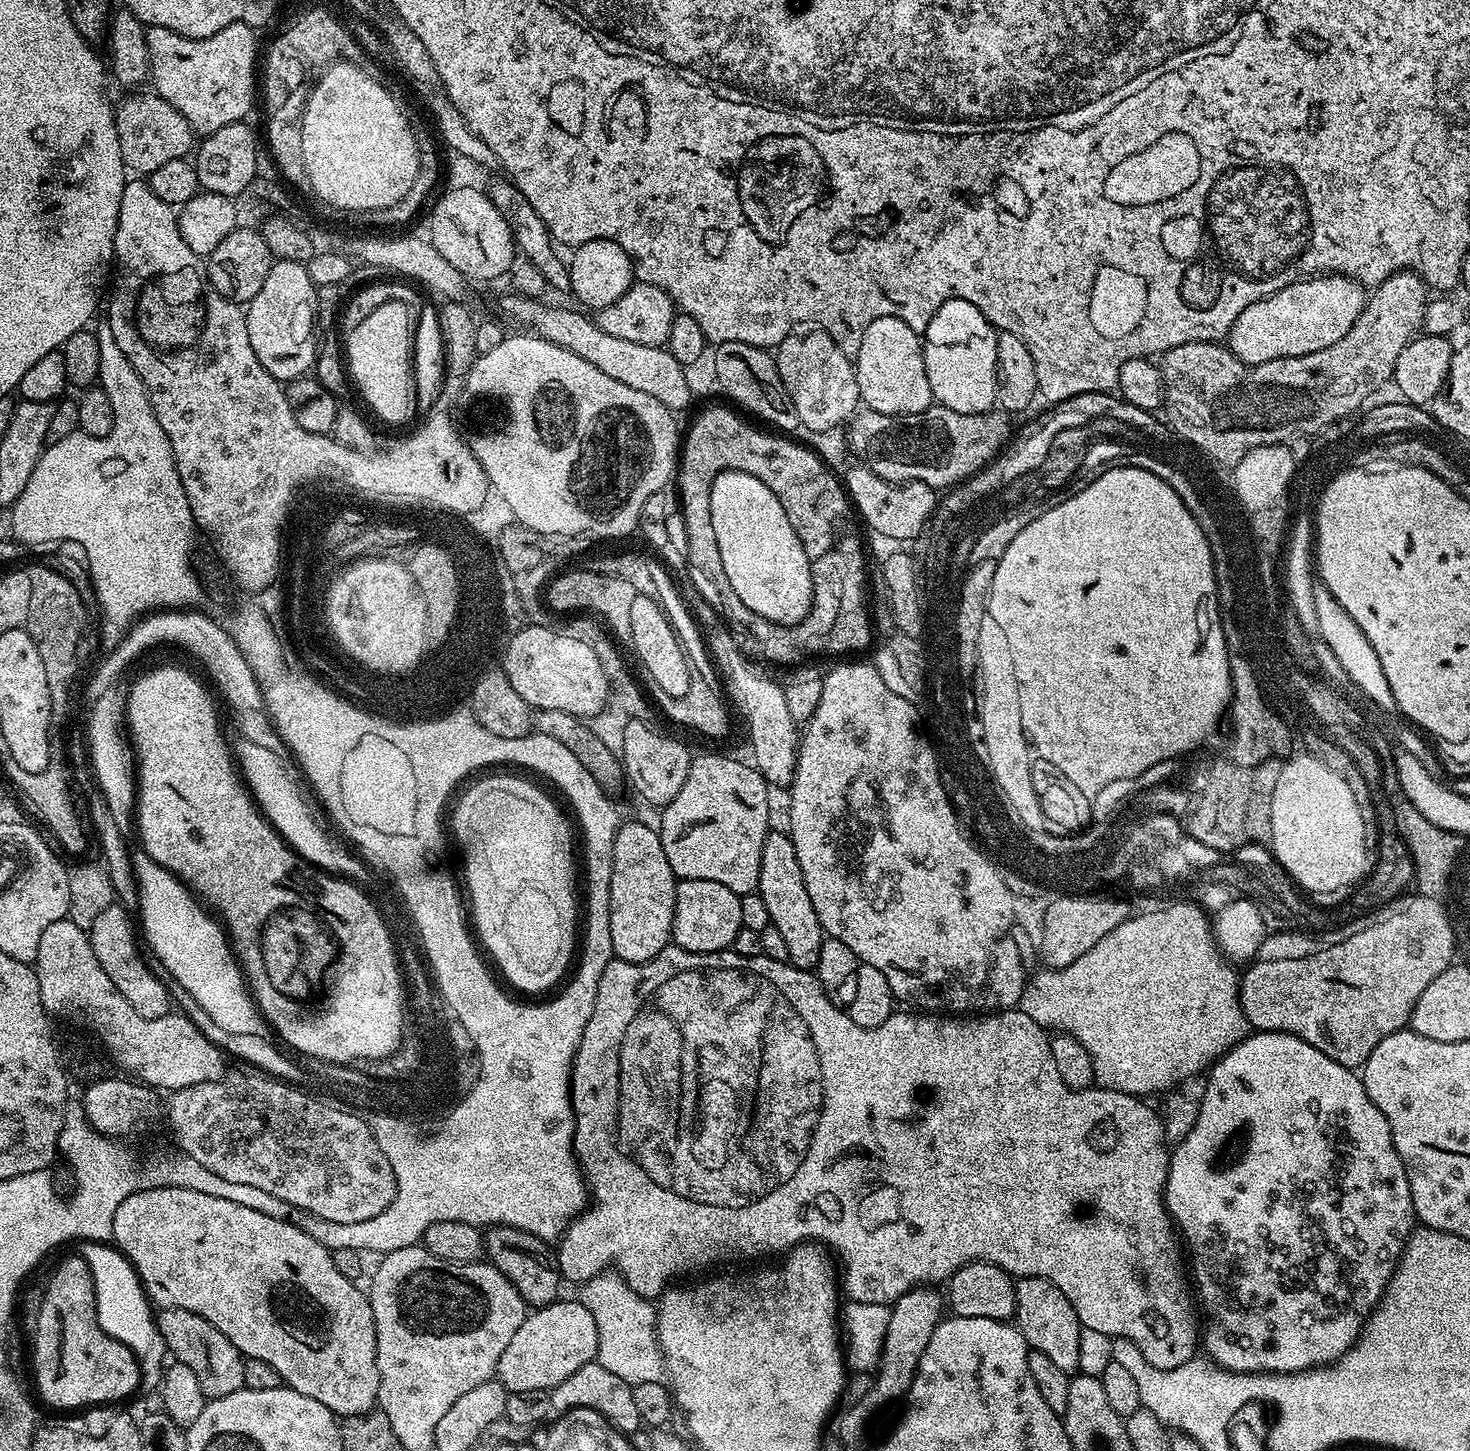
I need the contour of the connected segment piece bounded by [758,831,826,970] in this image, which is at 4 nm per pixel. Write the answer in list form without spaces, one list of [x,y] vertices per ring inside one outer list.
[[[769,831],[762,846],[762,866],[758,889],[766,910],[770,910],[772,925],[779,930],[786,942],[787,963],[796,968],[815,969],[818,954],[822,954],[822,942],[826,933],[814,914],[810,894],[806,894],[806,882],[802,882],[802,866],[798,866],[798,854],[794,854],[794,842],[786,833]]]

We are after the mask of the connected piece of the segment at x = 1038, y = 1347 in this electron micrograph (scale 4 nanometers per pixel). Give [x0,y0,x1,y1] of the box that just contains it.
[1014,1276,1082,1373]

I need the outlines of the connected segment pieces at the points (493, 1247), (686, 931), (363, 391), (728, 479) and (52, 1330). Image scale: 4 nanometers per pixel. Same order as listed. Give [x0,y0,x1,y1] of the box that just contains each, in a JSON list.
[[484,1224,562,1310],[671,880,744,952],[346,301,418,424],[710,472,812,626],[32,1256,141,1408]]

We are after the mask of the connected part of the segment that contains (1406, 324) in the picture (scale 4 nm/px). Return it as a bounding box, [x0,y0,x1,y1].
[1158,271,1430,466]

